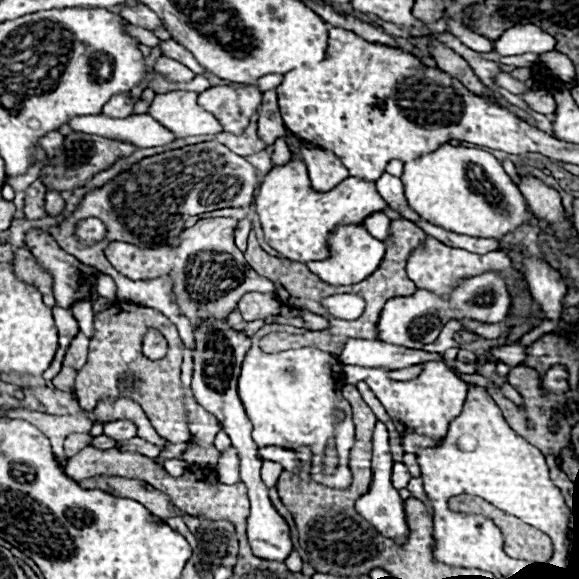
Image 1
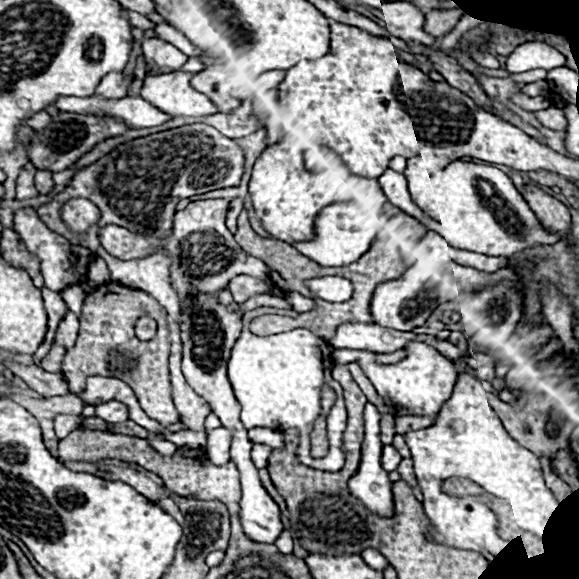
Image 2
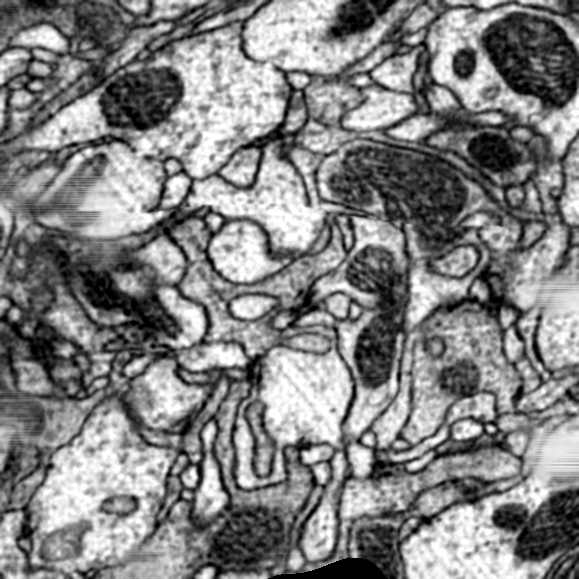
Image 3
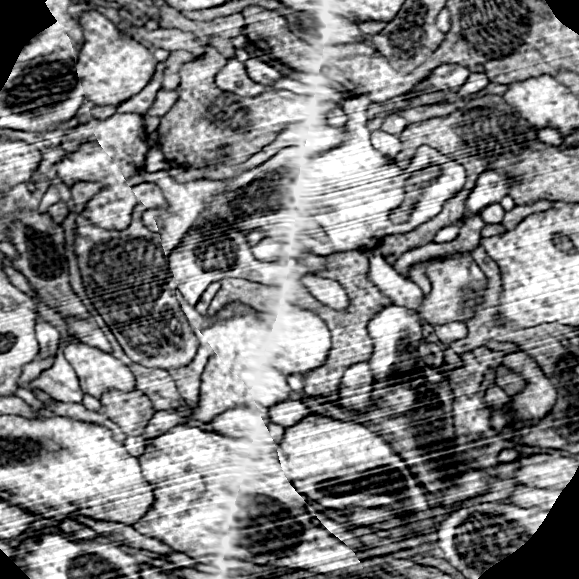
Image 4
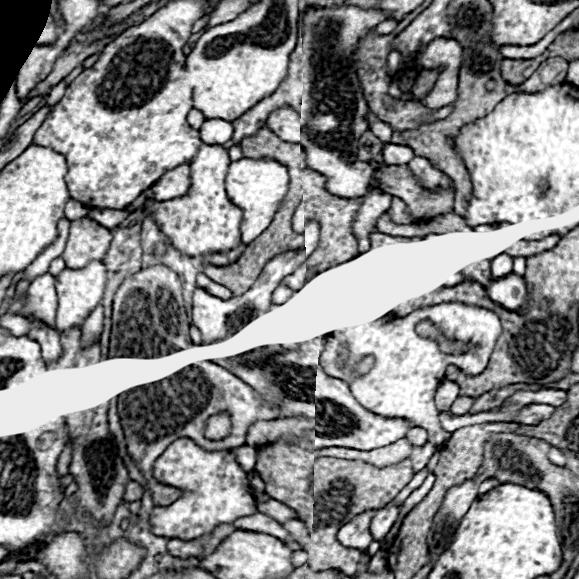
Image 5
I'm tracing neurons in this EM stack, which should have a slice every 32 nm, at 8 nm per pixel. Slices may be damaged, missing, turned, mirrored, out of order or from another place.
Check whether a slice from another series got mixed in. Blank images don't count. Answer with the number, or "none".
none

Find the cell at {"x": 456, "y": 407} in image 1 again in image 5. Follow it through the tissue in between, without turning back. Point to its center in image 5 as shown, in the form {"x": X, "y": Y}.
{"x": 395, "y": 180}

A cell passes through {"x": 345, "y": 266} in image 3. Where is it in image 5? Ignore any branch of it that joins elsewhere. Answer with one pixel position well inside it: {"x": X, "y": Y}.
{"x": 240, "y": 322}

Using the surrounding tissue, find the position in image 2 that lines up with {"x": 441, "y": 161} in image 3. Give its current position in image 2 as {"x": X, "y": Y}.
{"x": 117, "y": 145}

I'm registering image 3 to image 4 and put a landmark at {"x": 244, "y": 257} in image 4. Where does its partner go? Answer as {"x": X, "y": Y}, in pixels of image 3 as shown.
{"x": 347, "y": 284}

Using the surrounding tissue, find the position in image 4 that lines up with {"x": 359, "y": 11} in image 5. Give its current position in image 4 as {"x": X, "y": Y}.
{"x": 489, "y": 486}

